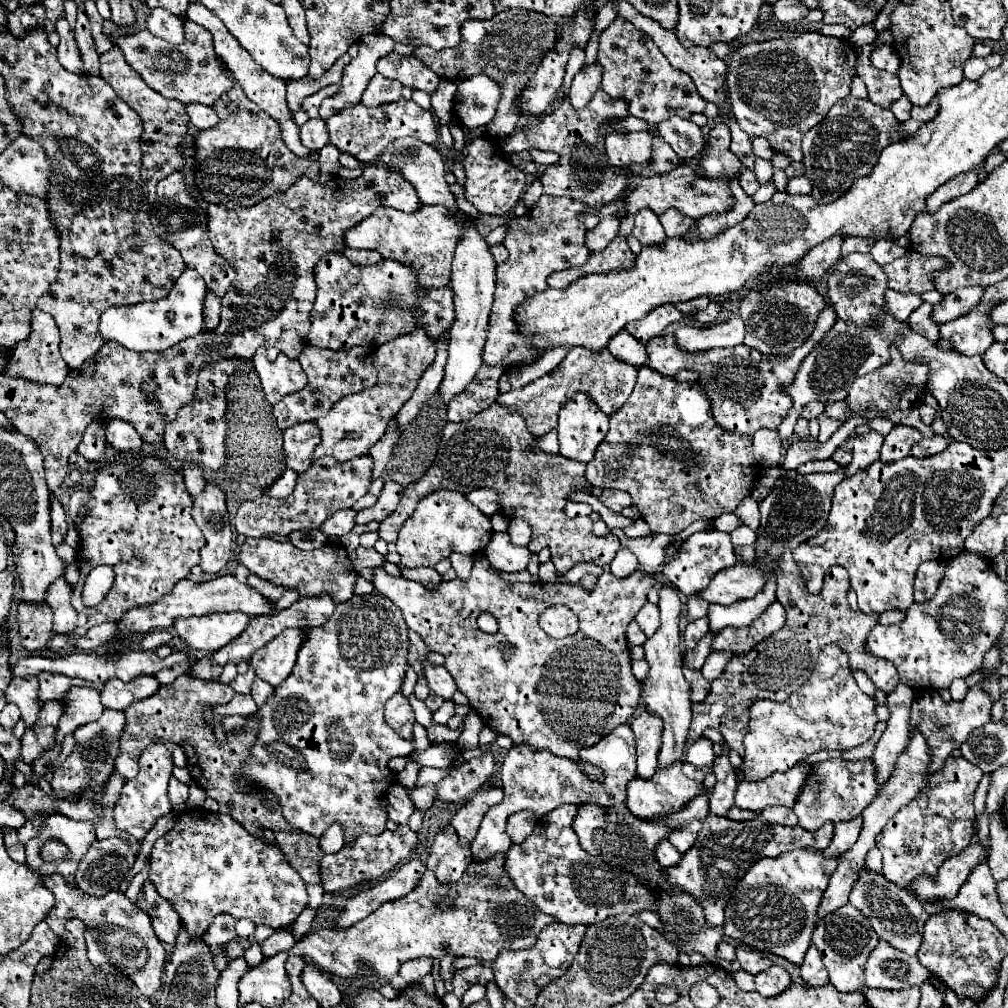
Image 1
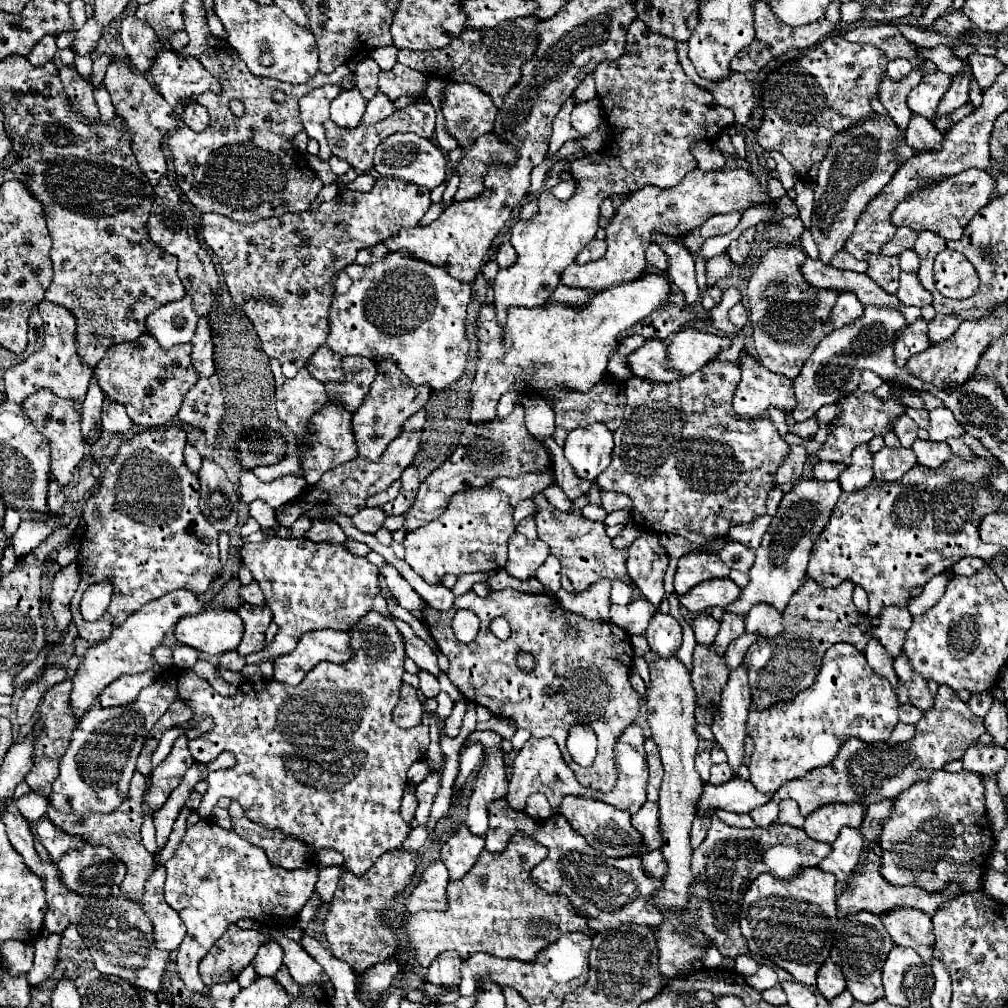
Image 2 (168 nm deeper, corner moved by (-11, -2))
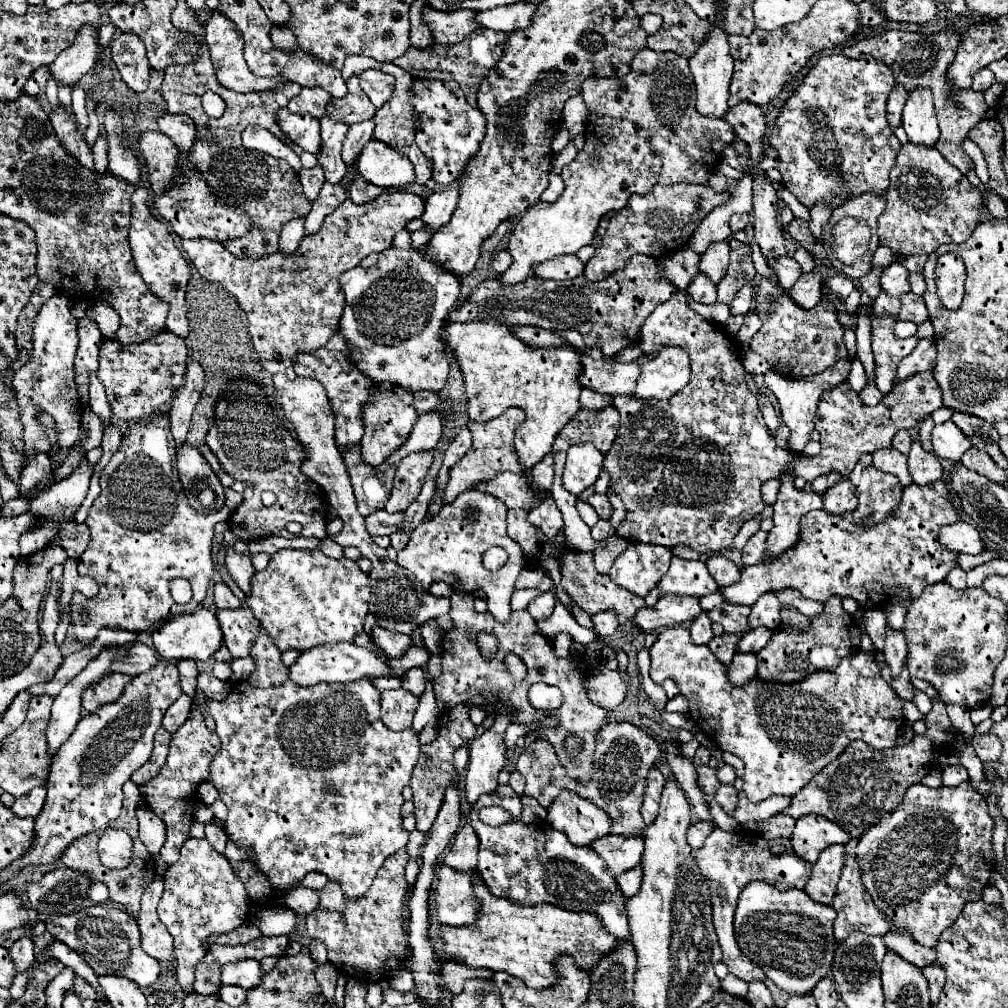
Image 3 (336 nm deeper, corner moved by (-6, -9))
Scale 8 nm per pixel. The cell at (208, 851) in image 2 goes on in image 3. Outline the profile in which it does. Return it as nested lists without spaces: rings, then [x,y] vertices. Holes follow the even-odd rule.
[[[187,839],[181,847],[181,857],[167,869],[165,891],[159,901],[159,919],[165,923],[175,939],[175,977],[183,993],[193,993],[195,965],[205,957],[209,937],[229,933],[247,921],[251,913],[251,899],[245,885],[235,875],[229,859],[217,853],[211,843],[203,839]]]

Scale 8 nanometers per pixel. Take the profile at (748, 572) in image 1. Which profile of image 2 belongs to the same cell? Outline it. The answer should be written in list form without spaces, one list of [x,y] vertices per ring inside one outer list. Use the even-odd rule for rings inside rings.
[[[724,578],[724,580],[708,580],[704,584],[698,584],[696,588],[690,588],[686,594],[678,596],[680,606],[684,606],[688,612],[704,612],[712,606],[728,606],[736,596],[740,594],[740,588]]]

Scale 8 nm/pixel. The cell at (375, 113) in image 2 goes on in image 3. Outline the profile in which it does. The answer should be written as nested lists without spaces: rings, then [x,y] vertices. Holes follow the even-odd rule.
[[[363,121],[363,123],[355,123],[349,127],[349,133],[343,141],[343,161],[351,163],[359,151],[367,145],[367,141],[373,139],[373,129],[375,129],[375,121]]]

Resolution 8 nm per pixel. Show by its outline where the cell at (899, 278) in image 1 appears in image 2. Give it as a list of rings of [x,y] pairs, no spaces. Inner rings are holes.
[[[908,272],[900,274],[900,288],[898,288],[898,300],[906,306],[928,306],[932,302],[932,294],[924,290],[924,286],[920,284],[918,276],[912,276]]]

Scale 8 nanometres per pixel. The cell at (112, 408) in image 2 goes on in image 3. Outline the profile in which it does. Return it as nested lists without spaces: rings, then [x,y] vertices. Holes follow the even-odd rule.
[[[91,375],[91,383],[89,383],[89,407],[95,415],[99,415],[99,419],[105,425],[111,425],[111,419],[113,419],[111,405],[107,403],[107,395],[103,391],[103,385],[99,383],[99,379],[95,375]]]

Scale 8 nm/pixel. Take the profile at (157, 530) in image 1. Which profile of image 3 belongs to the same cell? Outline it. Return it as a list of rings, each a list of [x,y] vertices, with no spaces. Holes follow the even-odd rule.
[[[155,417],[145,419],[127,429],[121,439],[117,453],[111,457],[107,467],[101,473],[101,495],[93,501],[91,513],[87,517],[87,525],[91,529],[91,543],[79,559],[79,575],[89,575],[97,581],[99,593],[95,597],[85,597],[83,593],[75,593],[71,599],[71,625],[73,633],[79,641],[91,643],[97,639],[103,627],[109,629],[123,629],[123,631],[147,631],[157,621],[193,613],[199,609],[201,601],[207,595],[211,577],[213,577],[213,527],[219,521],[227,521],[231,517],[229,507],[223,507],[217,513],[201,515],[197,513],[185,497],[183,485],[177,477],[175,467],[175,441],[169,429],[169,417]],[[177,577],[183,577],[193,587],[193,599],[185,605],[173,601],[169,583]],[[87,609],[89,621],[81,623],[81,611]]]

